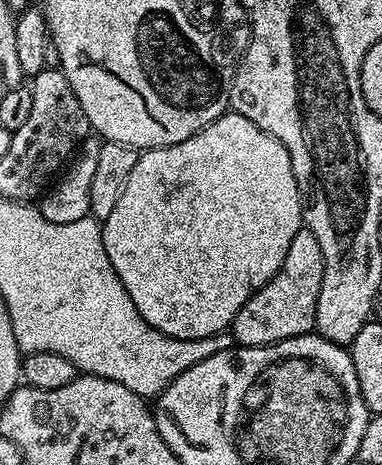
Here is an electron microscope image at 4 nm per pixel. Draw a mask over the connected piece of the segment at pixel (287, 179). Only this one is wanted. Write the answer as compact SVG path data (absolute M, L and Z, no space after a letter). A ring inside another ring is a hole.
M226 111L218 119L214 119L205 129L199 129L190 139L182 139L182 143L167 145L161 149L146 149L137 156L134 167L126 179L126 187L117 201L111 202L108 218L103 218L104 246L106 255L110 255L110 263L122 279L122 287L126 287L126 295L134 299L134 307L138 307L138 315L150 323L158 331L170 335L174 339L206 339L215 333L225 332L232 320L242 311L242 307L270 278L282 267L286 259L286 251L290 251L290 243L294 243L294 235L302 228L304 203L300 200L298 183L294 179L294 167L290 163L290 155L274 135L262 131L258 123L250 123L246 115L235 111Z

